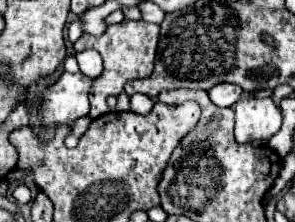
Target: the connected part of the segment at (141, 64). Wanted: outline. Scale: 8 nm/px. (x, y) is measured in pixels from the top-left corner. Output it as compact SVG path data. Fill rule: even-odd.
M125 20L121 24L111 24L101 38L79 38L73 44L75 52L95 48L105 62L103 74L91 84L91 96L89 96L91 114L89 116L93 120L109 112L105 98L107 96L117 96L123 90L127 80L147 78L147 74L151 74L153 62L155 62L155 52L157 52L157 40L159 40L159 26L157 24L149 24L149 22L143 22L143 20L139 20L139 22Z

